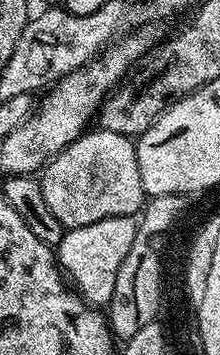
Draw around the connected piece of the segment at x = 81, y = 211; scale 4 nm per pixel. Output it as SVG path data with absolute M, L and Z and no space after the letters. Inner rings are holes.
M100 128L86 129L85 133L80 134L71 144L67 144L67 148L63 148L63 152L56 154L52 160L41 167L39 171L39 181L43 188L43 200L47 200L47 208L51 208L51 213L55 216L55 220L59 220L59 224L65 227L66 230L83 228L83 224L95 224L95 220L107 220L107 216L138 215L141 210L144 209L144 205L147 201L142 176L139 173L136 143L128 135L117 132L107 132Z

